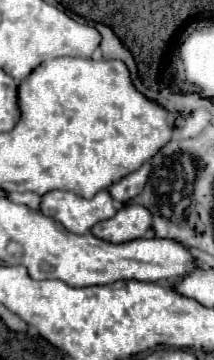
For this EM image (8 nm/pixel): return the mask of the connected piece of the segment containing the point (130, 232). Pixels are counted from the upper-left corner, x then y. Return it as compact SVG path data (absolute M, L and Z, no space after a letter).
M126 204L110 220L98 222L90 232L100 240L120 244L142 238L146 230L150 230L150 226L152 226L152 218L144 206Z

